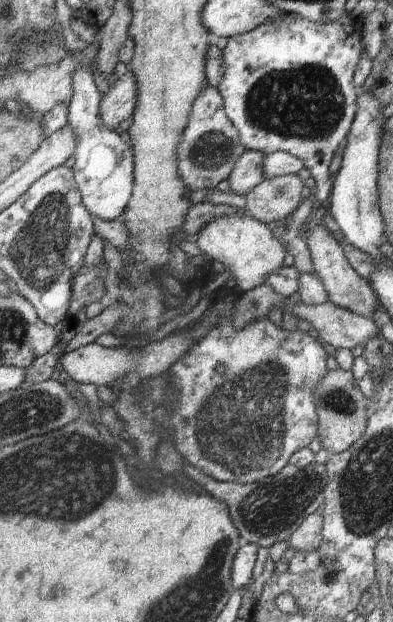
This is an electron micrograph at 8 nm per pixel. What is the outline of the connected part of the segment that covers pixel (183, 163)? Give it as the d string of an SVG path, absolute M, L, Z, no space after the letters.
M211 86L204 88L193 101L182 141L176 150L179 176L192 191L214 190L221 181L228 180L245 150L239 131L225 112L221 93Z

